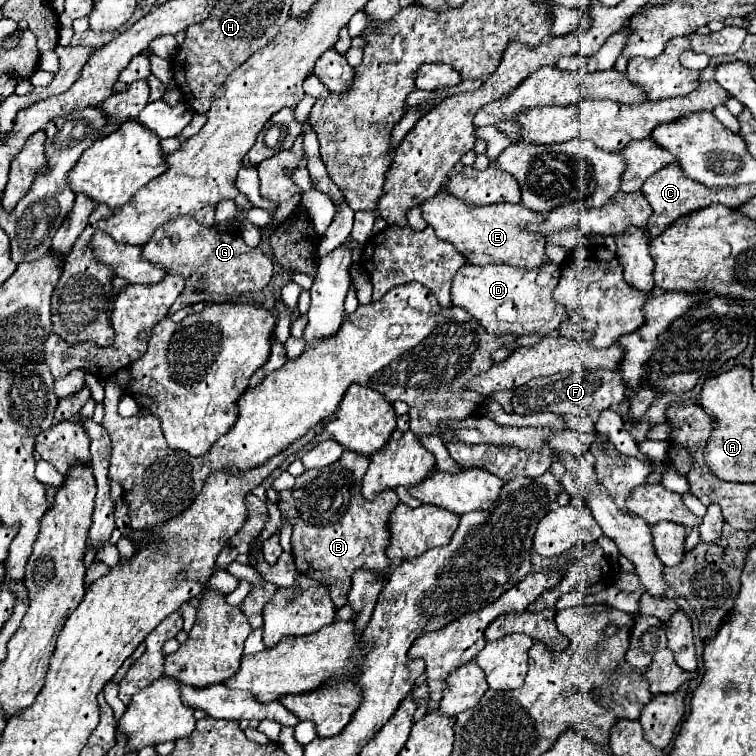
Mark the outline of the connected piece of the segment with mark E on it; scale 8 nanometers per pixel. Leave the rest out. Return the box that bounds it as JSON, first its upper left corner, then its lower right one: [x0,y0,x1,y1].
[422,192,548,270]

